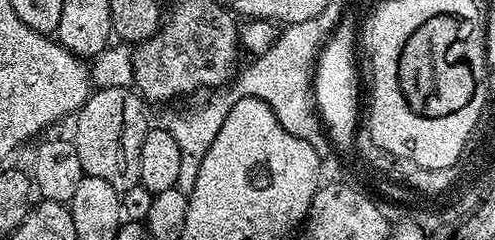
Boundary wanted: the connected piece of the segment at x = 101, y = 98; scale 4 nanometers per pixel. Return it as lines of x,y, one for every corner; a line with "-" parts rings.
129,87
94,88
90,92
83,107
75,114
77,134
72,134
71,137
79,151
79,163
86,177
104,179
107,183
111,183
111,187
115,187
115,191
119,194
131,191
131,187
139,184
139,150
143,148
143,139
149,134
151,128
149,113
145,108
147,108
145,98

